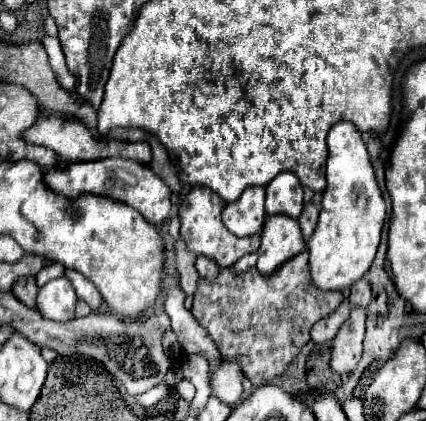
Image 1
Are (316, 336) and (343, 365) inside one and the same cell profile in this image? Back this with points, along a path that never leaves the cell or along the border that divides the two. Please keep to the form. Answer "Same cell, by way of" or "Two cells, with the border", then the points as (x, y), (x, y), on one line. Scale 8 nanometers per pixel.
Two cells, with the border (329, 346), (333, 342), (333, 339), (337, 336), (337, 333), (339, 332), (341, 325), (349, 318), (352, 306)

